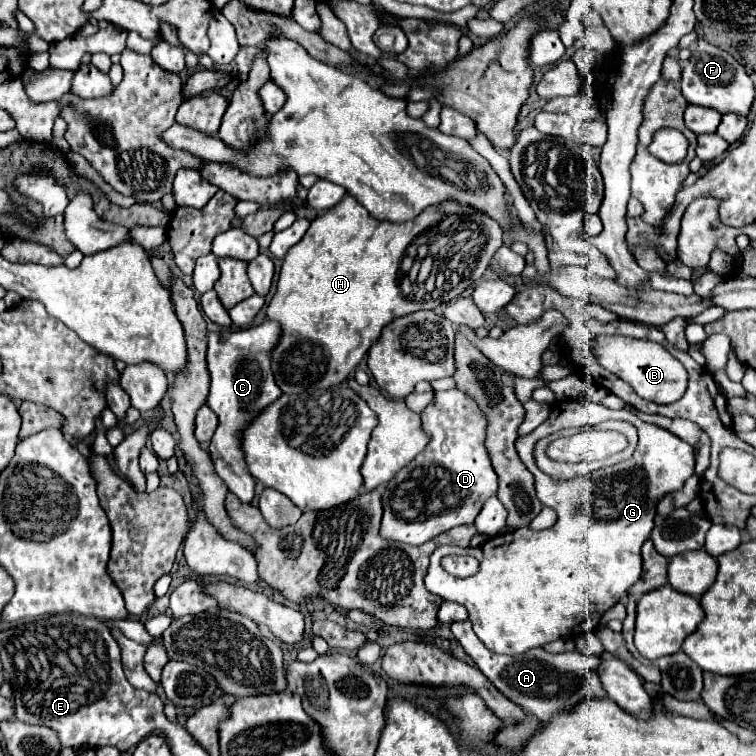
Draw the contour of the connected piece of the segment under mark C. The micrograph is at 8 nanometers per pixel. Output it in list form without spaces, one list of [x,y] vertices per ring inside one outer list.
[[[265,321],[257,327],[241,329],[241,331],[221,331],[209,333],[207,347],[207,367],[211,375],[211,389],[207,397],[207,405],[219,417],[219,427],[211,439],[209,455],[215,467],[215,473],[223,479],[227,489],[239,497],[241,503],[251,503],[255,495],[255,479],[251,471],[247,471],[247,463],[243,459],[243,437],[241,433],[251,421],[263,413],[275,399],[279,399],[281,389],[275,385],[273,373],[267,371],[267,359],[271,349],[277,345],[279,325],[273,321]]]

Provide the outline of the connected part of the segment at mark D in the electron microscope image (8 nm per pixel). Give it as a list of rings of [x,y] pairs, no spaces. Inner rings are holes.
[[[459,389],[439,391],[439,393],[435,393],[435,399],[423,409],[421,421],[423,421],[423,429],[431,435],[429,445],[425,447],[425,451],[421,451],[409,465],[405,465],[405,467],[387,483],[387,491],[383,493],[383,523],[381,523],[381,535],[383,535],[383,539],[407,543],[407,545],[423,545],[425,541],[437,537],[437,535],[443,533],[443,531],[449,531],[451,527],[457,527],[457,525],[471,525],[471,523],[475,521],[475,517],[479,515],[479,511],[483,509],[483,503],[485,503],[491,495],[497,495],[497,489],[499,489],[499,477],[495,475],[495,469],[491,467],[491,459],[489,459],[487,447],[485,447],[487,415],[483,415],[483,411],[481,411],[481,407],[475,403],[475,399],[471,399],[467,393],[463,393],[463,391],[459,391]]]

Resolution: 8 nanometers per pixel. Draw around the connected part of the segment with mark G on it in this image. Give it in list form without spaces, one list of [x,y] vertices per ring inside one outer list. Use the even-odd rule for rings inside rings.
[[[587,399],[557,401],[551,409],[549,419],[541,423],[537,429],[533,429],[531,433],[519,437],[515,441],[515,447],[517,447],[521,461],[535,477],[535,489],[537,489],[539,501],[557,511],[555,525],[545,531],[517,529],[513,533],[491,537],[485,541],[485,545],[479,545],[475,549],[471,547],[461,549],[455,545],[439,547],[431,555],[429,573],[425,577],[425,585],[431,593],[443,599],[449,599],[449,601],[457,601],[467,607],[473,631],[483,641],[485,647],[489,647],[495,653],[507,653],[507,655],[525,653],[531,647],[543,647],[549,641],[569,637],[571,633],[579,629],[583,621],[587,619],[599,621],[607,609],[621,603],[627,597],[629,587],[641,575],[641,545],[654,527],[655,507],[659,503],[657,499],[663,499],[667,493],[681,491],[683,483],[693,475],[693,447],[687,441],[679,439],[677,435],[657,425],[643,423],[631,411],[607,409]],[[607,419],[621,419],[637,427],[639,443],[629,461],[623,461],[619,467],[611,467],[611,469],[603,467],[603,471],[595,471],[595,475],[585,475],[585,477],[575,477],[575,479],[565,479],[565,481],[551,479],[549,475],[543,475],[543,471],[539,471],[535,457],[533,457],[533,449],[539,439],[559,429],[579,427],[579,425],[599,425],[601,421],[607,421]],[[447,555],[477,557],[481,563],[479,573],[467,579],[453,577],[441,567],[441,559]]]

